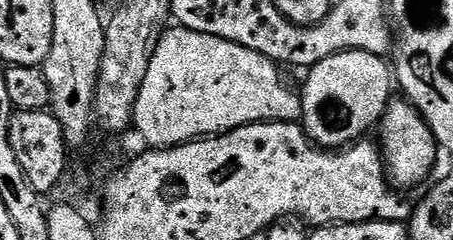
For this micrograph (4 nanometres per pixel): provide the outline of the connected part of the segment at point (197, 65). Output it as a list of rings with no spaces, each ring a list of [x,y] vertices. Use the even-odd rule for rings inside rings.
[[[169,28],[158,43],[158,51],[154,51],[154,59],[150,59],[150,71],[146,71],[138,103],[132,112],[132,125],[144,136],[145,146],[169,149],[171,145],[183,145],[185,141],[229,133],[243,125],[258,125],[266,121],[299,122],[302,117],[301,94],[284,89],[279,72],[276,62],[238,43],[189,29]]]

